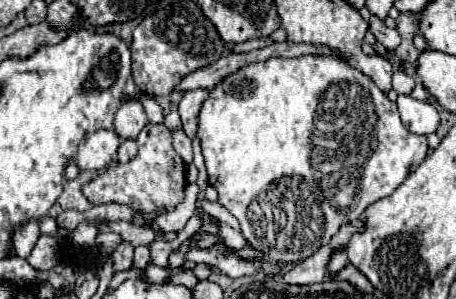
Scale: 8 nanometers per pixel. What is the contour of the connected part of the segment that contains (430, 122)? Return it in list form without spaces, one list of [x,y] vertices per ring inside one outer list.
[[[409,95],[397,97],[397,107],[401,113],[403,125],[415,135],[435,133],[439,127],[439,113],[427,101],[415,101]]]

